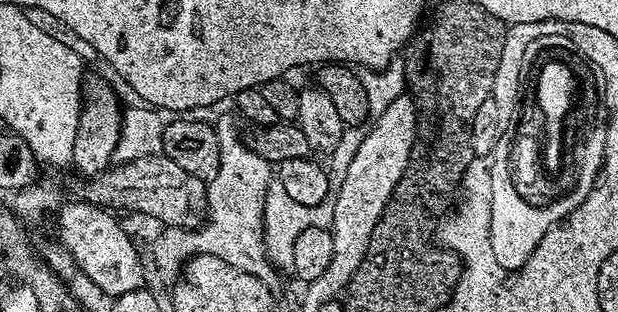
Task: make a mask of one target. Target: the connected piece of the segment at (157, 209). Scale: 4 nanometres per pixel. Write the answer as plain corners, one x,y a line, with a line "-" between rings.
160,153
121,162
86,180
79,180
74,197
115,212
136,210
139,214
152,214
163,226
193,230
203,225
207,217
207,185

